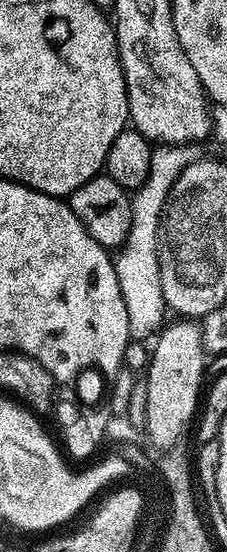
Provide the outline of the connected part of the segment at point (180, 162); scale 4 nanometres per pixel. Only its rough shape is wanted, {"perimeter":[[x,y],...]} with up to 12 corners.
{"perimeter":[[160,143],[114,253],[128,336],[165,328],[160,216],[191,144]]}

